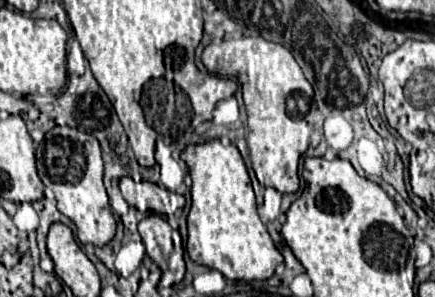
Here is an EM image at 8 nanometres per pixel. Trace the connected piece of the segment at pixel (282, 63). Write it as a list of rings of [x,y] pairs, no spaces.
[[[240,38],[226,44],[225,77],[235,78],[242,84],[248,112],[248,148],[256,178],[262,186],[272,186],[282,194],[292,194],[300,184],[300,156],[310,146],[310,134],[314,130],[312,122],[304,120],[312,106],[312,86],[304,78],[294,56],[280,44],[264,38]]]

